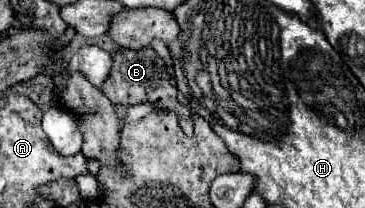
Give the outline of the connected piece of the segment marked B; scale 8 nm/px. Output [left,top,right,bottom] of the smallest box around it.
[102,47,194,137]

